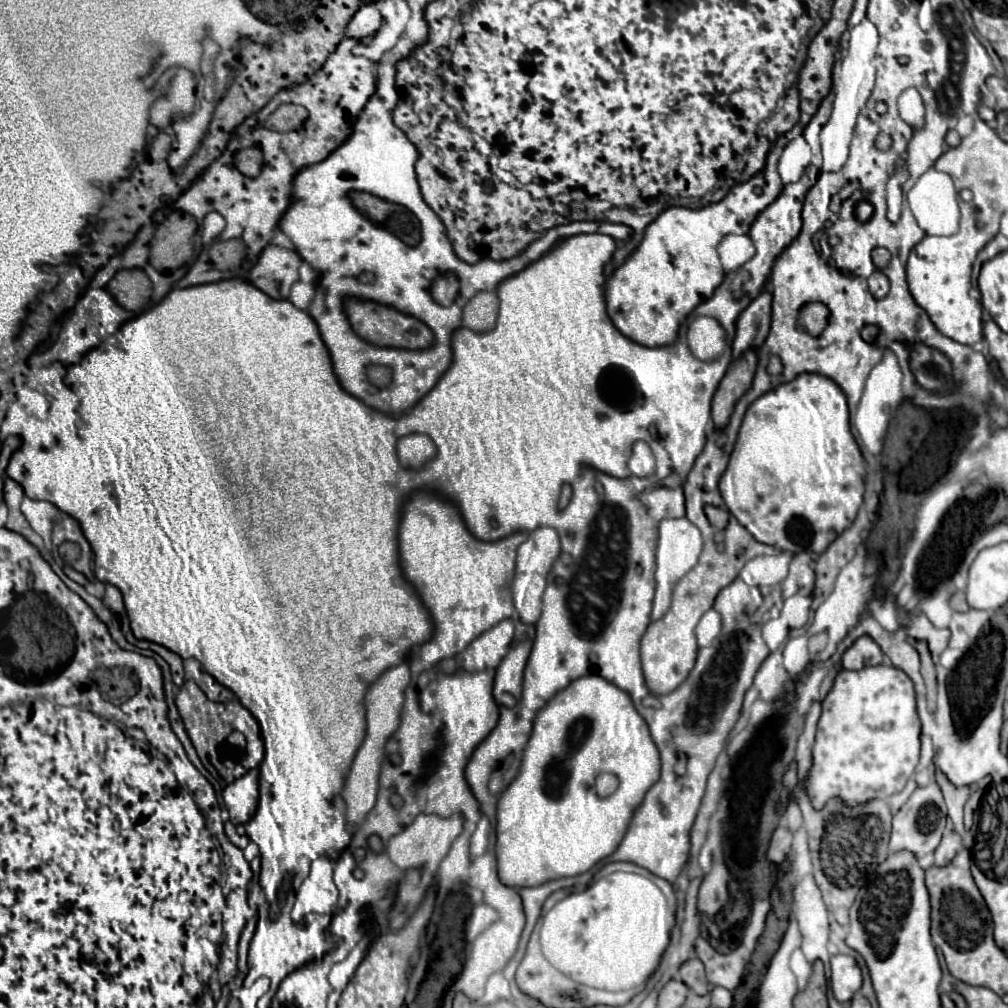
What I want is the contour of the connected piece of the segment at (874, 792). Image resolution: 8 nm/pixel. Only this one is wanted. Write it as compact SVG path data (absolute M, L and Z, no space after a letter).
M884 664L866 666L858 672L840 670L832 690L822 700L822 716L812 748L812 768L804 782L814 810L822 810L830 798L838 798L846 802L846 806L862 806L862 802L870 802L870 798L884 800L900 792L920 760L920 730L914 684L902 670Z

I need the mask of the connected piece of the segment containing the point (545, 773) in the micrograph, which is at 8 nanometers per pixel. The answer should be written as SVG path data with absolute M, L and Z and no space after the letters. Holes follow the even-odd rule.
M596 674L570 682L538 712L522 754L520 772L498 798L495 854L502 884L512 888L538 886L548 880L576 876L590 870L618 848L636 806L658 778L660 754L646 720L634 710L632 698L610 680ZM600 772L610 772L618 776L620 782L618 790L608 798L598 798L594 790L594 778Z

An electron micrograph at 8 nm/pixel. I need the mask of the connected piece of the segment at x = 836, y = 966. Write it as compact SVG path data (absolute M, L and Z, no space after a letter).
M832 956L830 960L830 986L834 992L834 998L838 998L838 1002L846 1002L852 1000L852 996L860 990L862 986L862 972L856 964L856 960L852 956Z

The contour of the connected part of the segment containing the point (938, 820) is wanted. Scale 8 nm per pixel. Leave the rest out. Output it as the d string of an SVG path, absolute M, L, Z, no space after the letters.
M932 782L928 786L916 788L914 794L908 798L908 802L896 812L892 820L892 832L890 832L890 850L910 850L918 858L932 854L942 838L942 832L946 828L946 802L942 796L942 788L938 782Z

